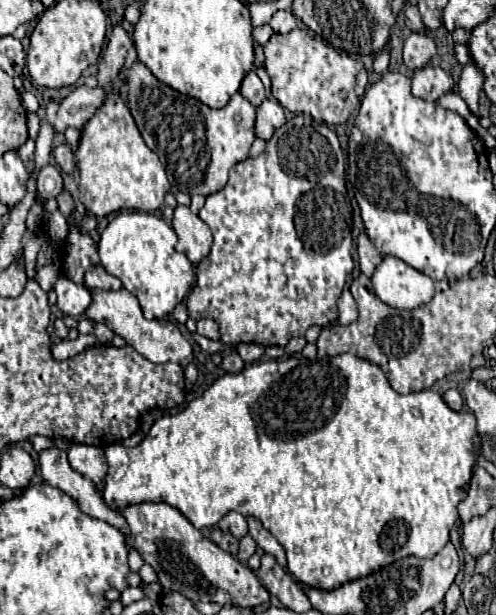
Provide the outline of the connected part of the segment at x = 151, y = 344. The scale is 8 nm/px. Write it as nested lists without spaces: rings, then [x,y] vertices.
[[[93,289],[91,291],[91,305],[87,307],[85,315],[87,319],[95,323],[105,323],[111,327],[117,335],[121,335],[135,351],[139,351],[143,357],[147,357],[151,363],[167,363],[175,361],[181,367],[187,367],[193,359],[193,349],[189,341],[181,335],[181,331],[169,321],[169,319],[145,319],[139,307],[139,301],[125,289],[121,291],[105,291],[105,289]]]

